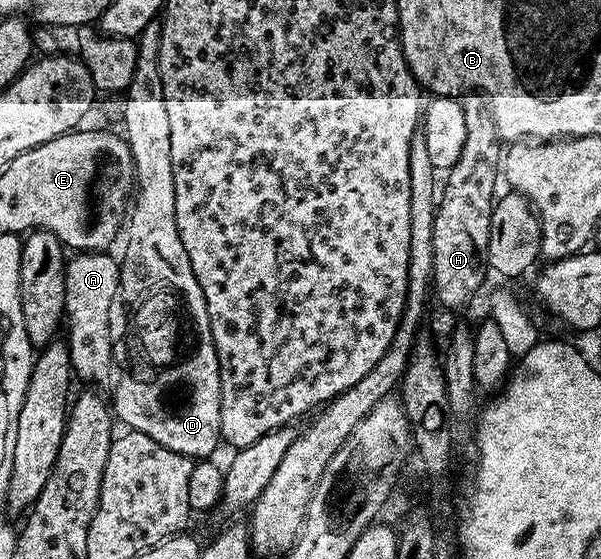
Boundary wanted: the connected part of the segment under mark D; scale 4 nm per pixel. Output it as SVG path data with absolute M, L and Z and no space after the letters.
M158 21L150 22L137 39L137 68L133 68L133 80L129 80L125 93L122 95L123 116L121 133L131 145L131 155L135 165L135 180L133 183L133 201L129 206L129 217L125 222L125 238L127 234L127 251L121 254L122 262L135 262L139 270L155 270L155 274L171 278L175 286L183 286L187 290L191 309L198 318L199 330L202 331L202 345L199 346L198 358L188 362L183 370L171 370L171 374L163 374L163 378L147 378L138 382L135 378L127 378L115 386L115 402L113 398L113 414L116 419L124 422L124 427L147 434L157 444L169 448L173 452L183 454L192 460L207 460L212 457L218 446L221 446L219 429L221 428L221 376L219 361L213 344L213 336L209 328L209 312L205 304L205 296L201 292L201 284L197 284L197 276L193 276L193 268L189 264L189 256L185 252L185 244L181 244L181 236L177 232L175 219L175 189L173 188L173 160L169 144L169 116L165 109L165 88L161 84L161 25Z

